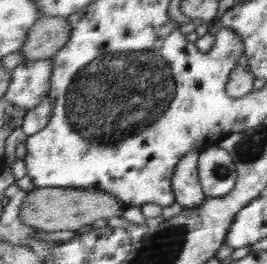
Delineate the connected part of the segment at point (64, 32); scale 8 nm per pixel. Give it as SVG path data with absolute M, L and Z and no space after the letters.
M44 16L31 28L26 47L22 49L25 62L53 59L62 52L73 36L73 25L68 16Z

